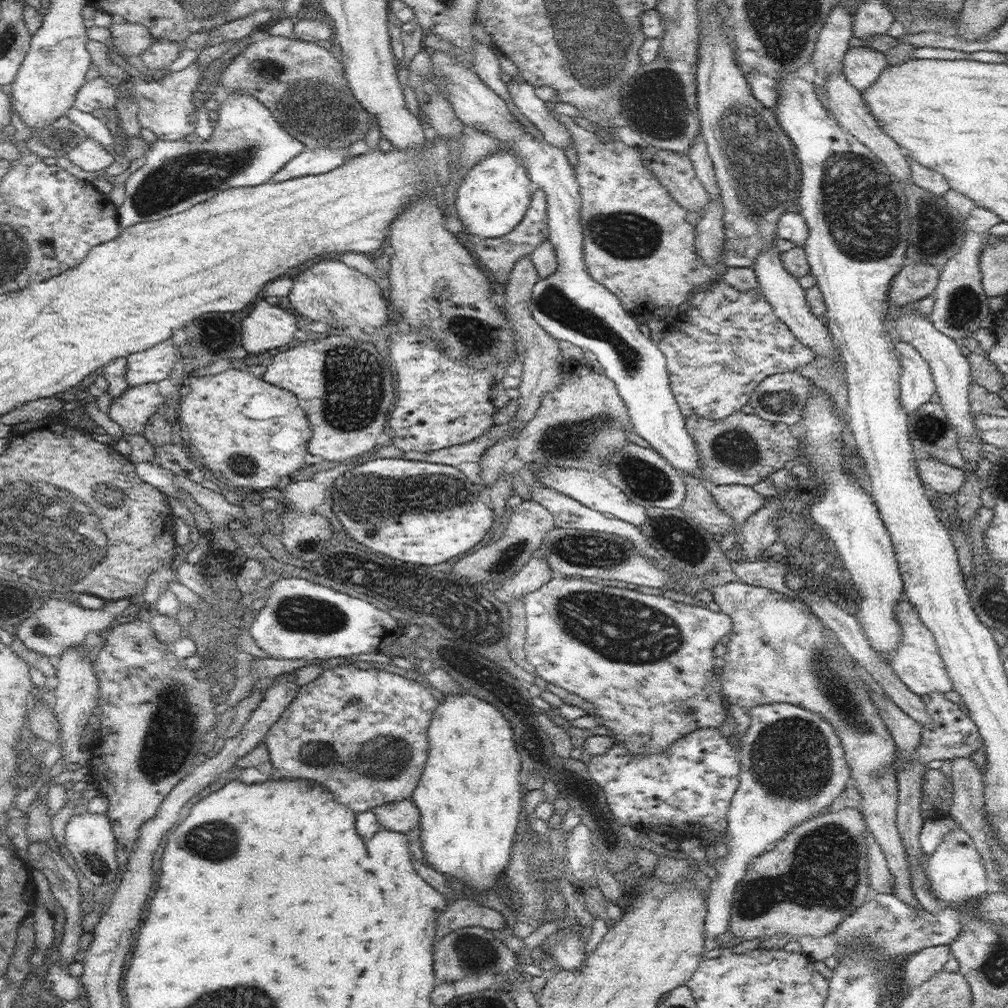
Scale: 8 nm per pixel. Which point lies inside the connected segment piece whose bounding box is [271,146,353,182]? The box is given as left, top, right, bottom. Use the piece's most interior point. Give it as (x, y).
(324, 159)

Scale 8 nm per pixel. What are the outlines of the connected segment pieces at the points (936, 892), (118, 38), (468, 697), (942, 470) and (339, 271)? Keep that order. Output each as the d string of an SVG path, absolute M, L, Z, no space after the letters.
M956 825L950 833L946 833L940 847L930 855L926 875L931 893L945 906L957 904L960 900L966 900L970 896L986 894L988 881L986 866L982 862L982 856L976 844L960 825Z
M112 23L110 34L113 41L112 48L128 57L139 57L153 42L153 36L146 26L140 23Z
M468 692L446 694L430 722L428 764L410 798L422 815L419 826L422 850L426 854L426 862L434 870L450 880L462 880L474 895L479 896L496 886L496 880L508 866L513 842L518 838L516 830L523 810L523 778L520 776L520 754L512 740L514 730L498 708Z
M932 457L918 460L917 469L923 486L938 494L958 493L966 480L965 468L956 468Z
M318 259L313 262L313 264L303 272L293 278L294 286L292 286L292 291L288 298L292 303L292 306L296 308L300 314L308 316L310 320L322 321L328 323L330 326L340 325L342 320L350 320L350 322L356 322L358 326L374 326L374 328L380 328L384 324L388 323L388 315L392 310L391 307L387 307L389 302L382 296L382 290L376 284L376 282L370 279L370 276L344 264L342 261L337 259Z

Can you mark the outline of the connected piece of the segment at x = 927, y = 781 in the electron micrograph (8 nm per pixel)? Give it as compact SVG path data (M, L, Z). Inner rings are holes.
M929 769L925 772L921 796L932 805L933 817L948 816L949 809L952 807L952 797L954 788L951 778L940 769Z

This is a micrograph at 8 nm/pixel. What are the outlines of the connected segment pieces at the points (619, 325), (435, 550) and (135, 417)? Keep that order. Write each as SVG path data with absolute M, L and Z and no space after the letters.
M436 52L432 63L434 77L447 82L448 100L456 117L464 126L508 142L511 151L525 164L531 181L540 185L547 195L548 240L555 247L558 267L552 275L540 278L533 286L529 303L535 322L552 338L567 340L584 351L593 352L605 375L614 380L618 394L628 407L634 430L677 471L688 472L708 485L702 473L698 447L685 427L686 417L674 398L666 358L658 343L640 332L640 324L634 321L633 314L626 312L618 296L596 282L586 268L584 234L580 224L582 198L575 168L568 162L563 149L532 136L512 115L502 97L482 83L473 70L462 67L446 52Z
M378 458L378 460L370 460L362 466L352 468L350 472L342 474L340 478L336 478L334 486L332 486L332 510L342 523L343 529L350 537L364 546L368 546L372 551L382 552L386 556L390 556L395 560L402 560L406 563L424 564L426 566L432 564L437 565L443 563L444 560L450 560L453 557L462 554L478 544L484 539L494 522L494 510L486 506L480 499L482 488L477 483L471 483L470 480L457 467L447 464L436 464L425 461L404 460L404 458Z
M158 383L128 386L122 396L111 400L108 416L117 422L124 431L124 437L115 444L115 449L124 456L129 456L128 436L142 435L148 419L156 416L158 406L164 402L164 396L158 389Z

